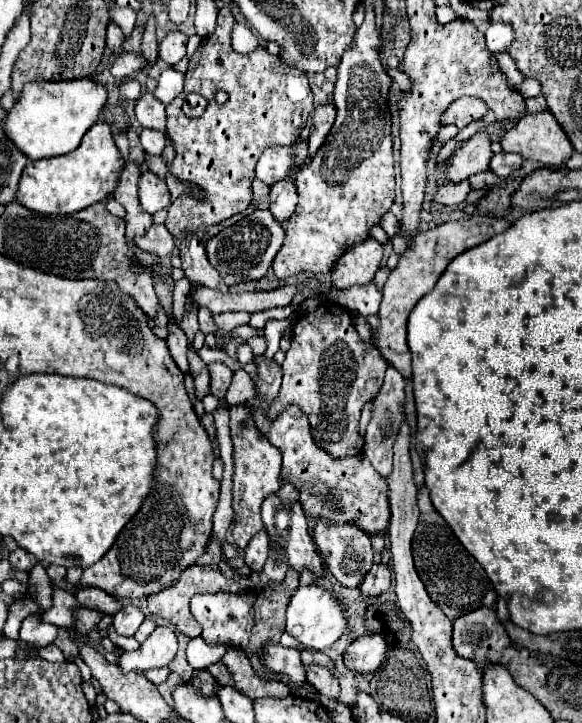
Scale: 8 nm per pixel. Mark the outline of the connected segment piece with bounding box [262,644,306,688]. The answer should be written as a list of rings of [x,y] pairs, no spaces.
[[[270,644],[270,648],[266,648],[266,660],[262,660],[262,664],[274,672],[286,674],[290,678],[292,688],[298,688],[298,684],[306,682],[304,664],[300,662],[300,652],[294,648]]]

